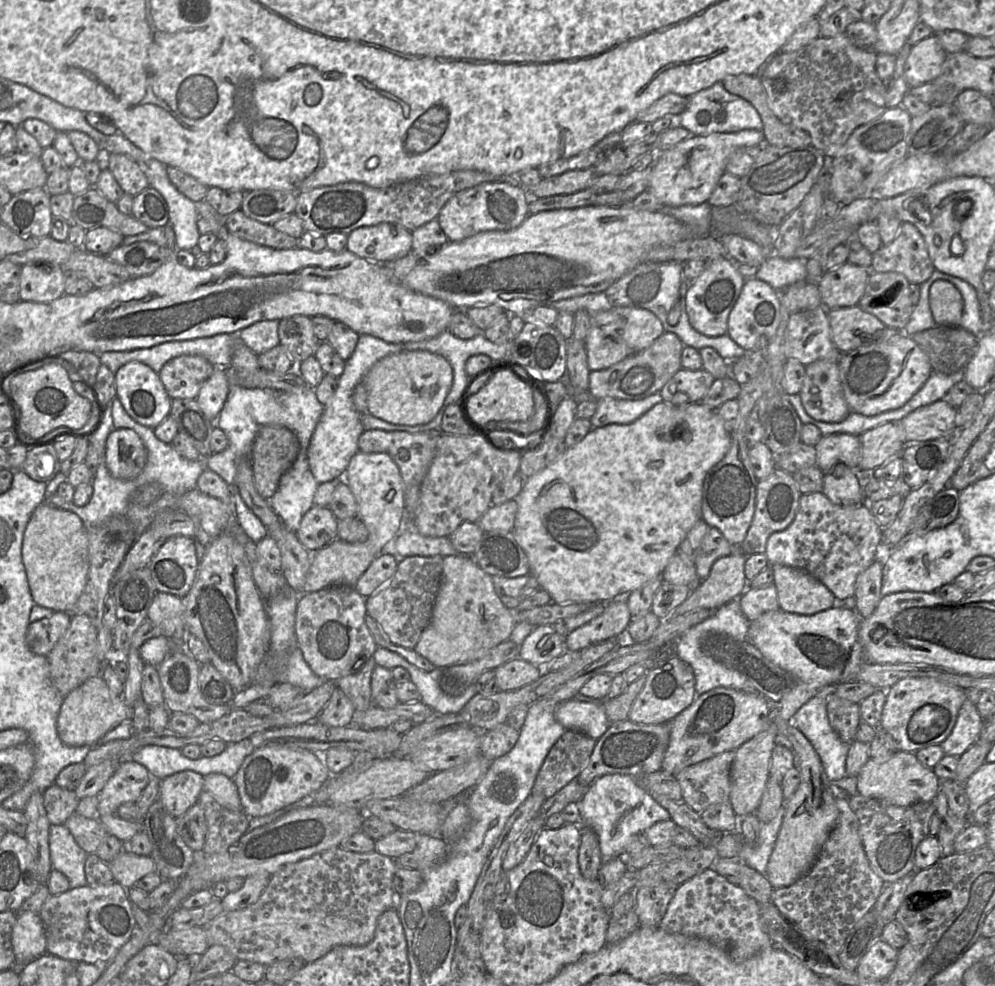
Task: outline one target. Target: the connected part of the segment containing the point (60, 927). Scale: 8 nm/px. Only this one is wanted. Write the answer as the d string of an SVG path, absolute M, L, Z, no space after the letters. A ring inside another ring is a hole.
M119 883L73 888L50 896L39 912L47 940L47 952L75 963L109 963L128 942L136 926L127 889Z

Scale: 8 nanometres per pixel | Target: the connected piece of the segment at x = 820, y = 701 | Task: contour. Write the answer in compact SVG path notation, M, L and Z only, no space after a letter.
M827 689L820 690L798 709L792 723L812 744L832 783L847 776L845 763L850 743L842 741L829 724L827 700Z

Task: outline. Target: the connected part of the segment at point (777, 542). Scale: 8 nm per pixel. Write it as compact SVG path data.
M823 492L801 494L795 517L788 527L772 533L766 544L765 555L769 565L781 564L807 571L820 580L838 601L853 597L856 580L882 552L883 528L879 525L869 504L842 507L832 503Z

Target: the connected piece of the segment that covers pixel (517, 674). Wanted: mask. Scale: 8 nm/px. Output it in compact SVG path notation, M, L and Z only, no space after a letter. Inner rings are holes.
M519 657L514 658L495 670L495 678L501 691L520 689L535 682L544 668L526 662Z

